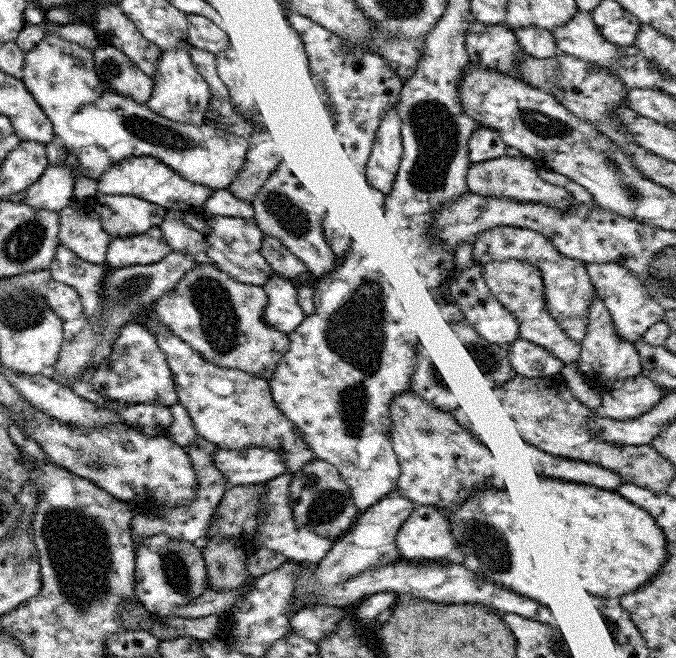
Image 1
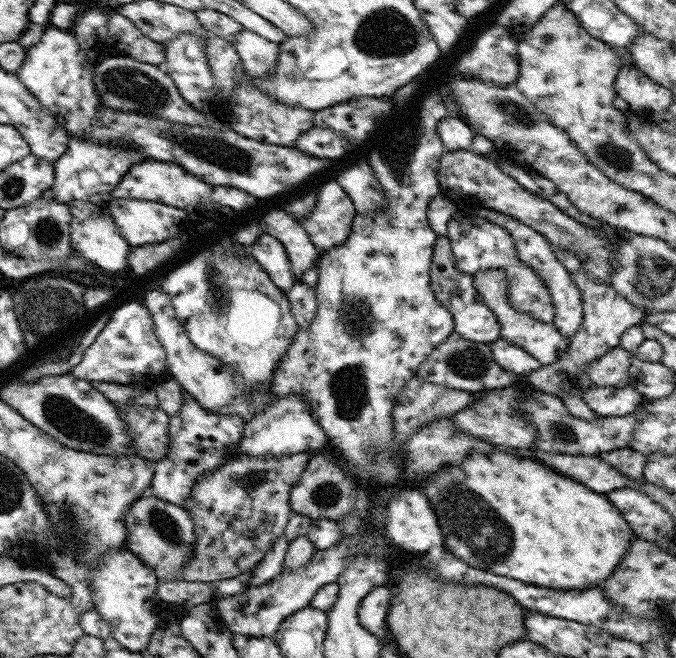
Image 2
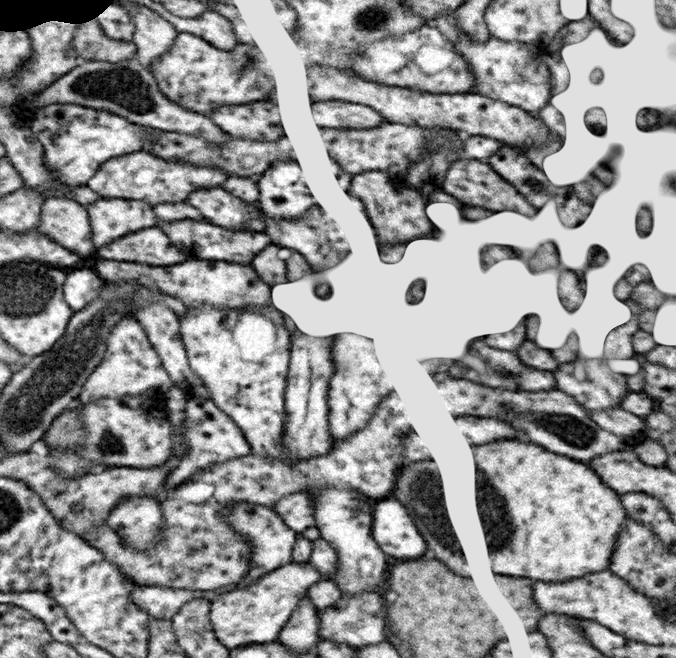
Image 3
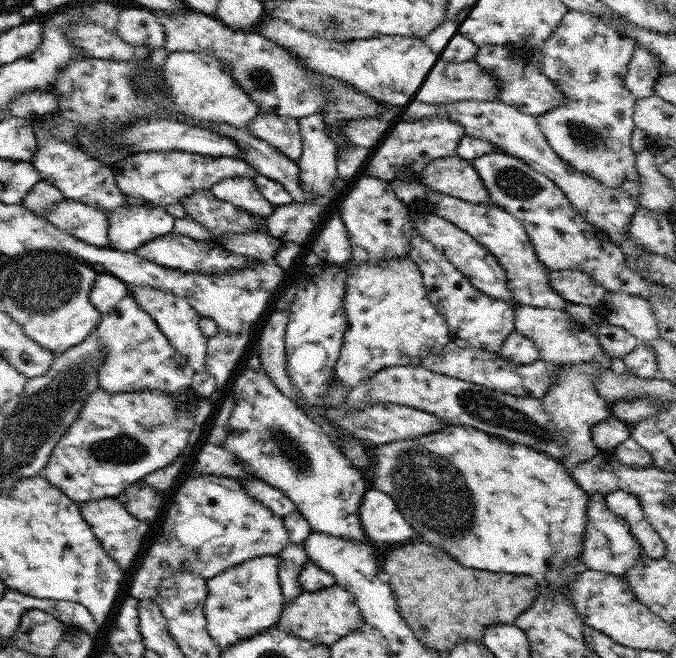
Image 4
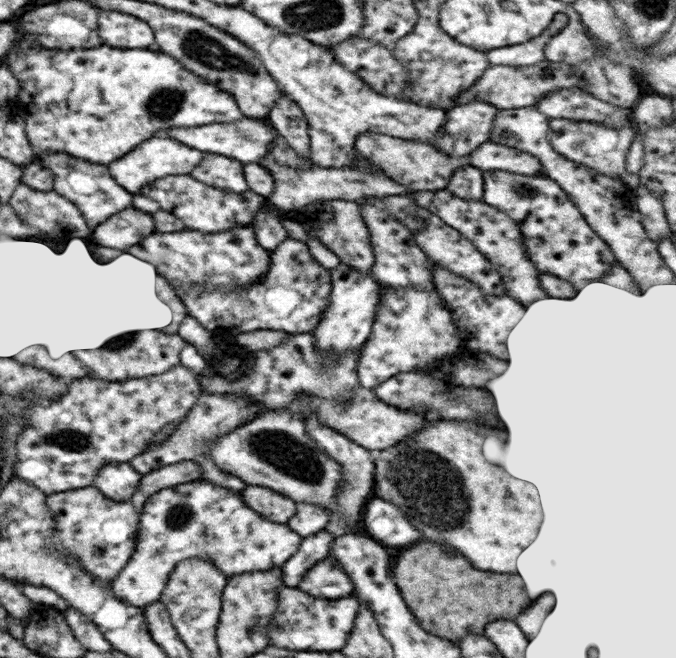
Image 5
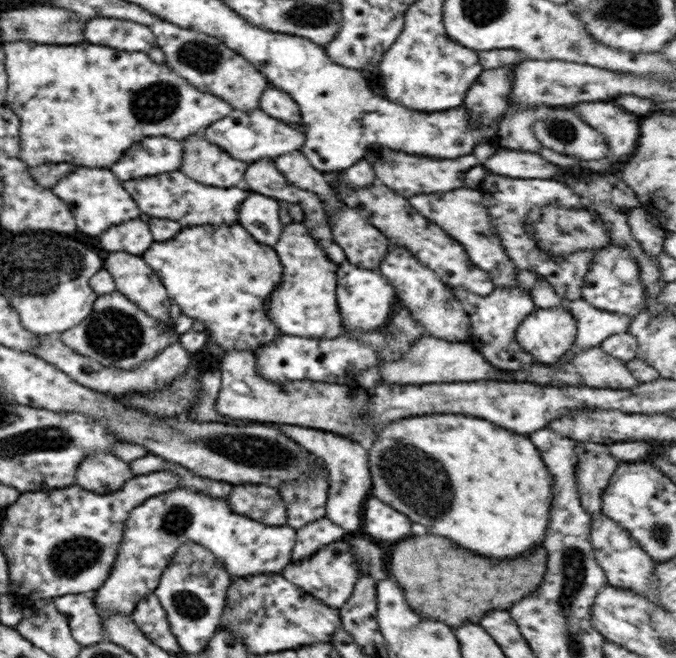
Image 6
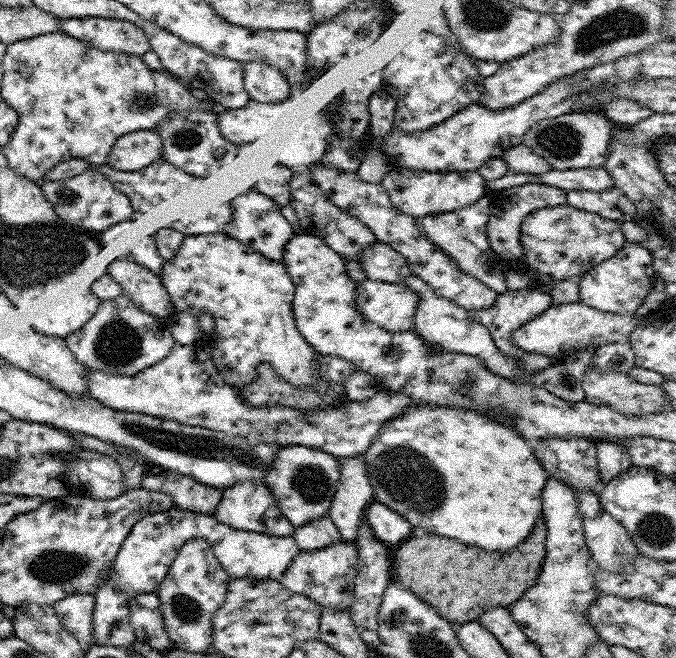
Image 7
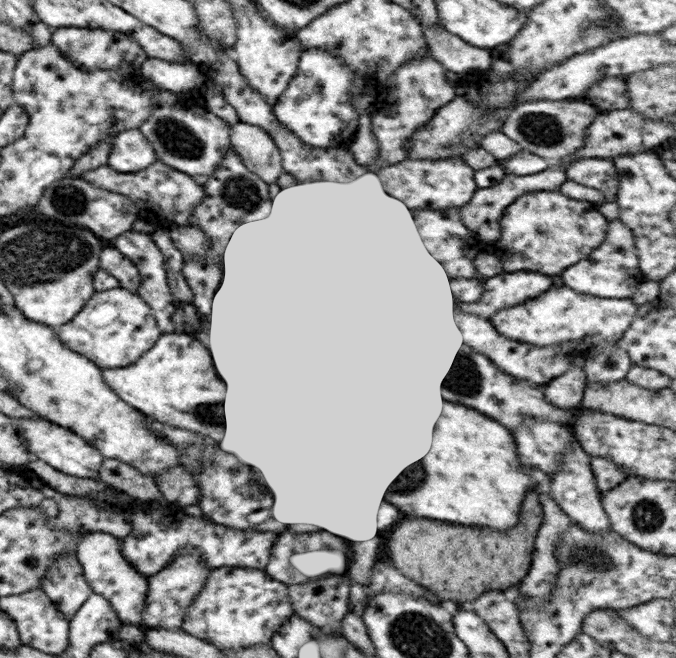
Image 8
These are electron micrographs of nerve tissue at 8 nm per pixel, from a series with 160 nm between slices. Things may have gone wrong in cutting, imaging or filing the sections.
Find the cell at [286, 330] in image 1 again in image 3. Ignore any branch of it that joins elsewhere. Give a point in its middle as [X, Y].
[270, 266]

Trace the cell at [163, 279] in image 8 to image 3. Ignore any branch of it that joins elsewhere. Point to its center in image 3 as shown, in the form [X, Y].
[111, 220]

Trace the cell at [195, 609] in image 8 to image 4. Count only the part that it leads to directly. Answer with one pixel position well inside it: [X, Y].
[325, 617]

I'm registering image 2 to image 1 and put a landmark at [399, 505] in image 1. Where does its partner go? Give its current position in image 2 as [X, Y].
[403, 491]

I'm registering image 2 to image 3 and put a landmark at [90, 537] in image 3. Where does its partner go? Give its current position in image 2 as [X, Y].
[94, 519]

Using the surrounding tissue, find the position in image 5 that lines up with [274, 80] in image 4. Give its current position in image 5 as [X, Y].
[261, 72]

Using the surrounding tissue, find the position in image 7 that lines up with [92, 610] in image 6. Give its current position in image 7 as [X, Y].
[97, 617]

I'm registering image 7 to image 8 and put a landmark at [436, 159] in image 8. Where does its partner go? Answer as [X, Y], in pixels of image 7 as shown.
[445, 170]

